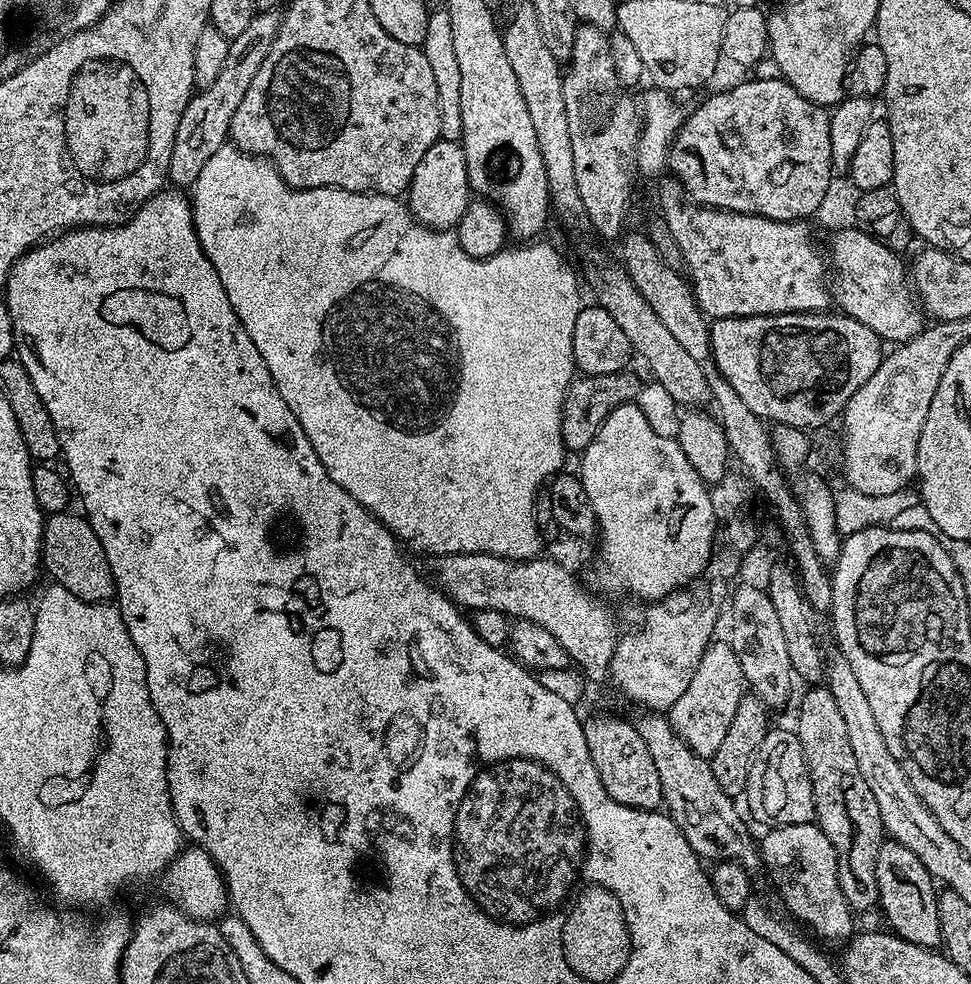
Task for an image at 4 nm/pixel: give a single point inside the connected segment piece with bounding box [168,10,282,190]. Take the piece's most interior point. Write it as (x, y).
(206, 124)

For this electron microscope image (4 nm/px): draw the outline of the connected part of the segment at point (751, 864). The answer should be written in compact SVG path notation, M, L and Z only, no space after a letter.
M649 711L640 715L644 716L635 717L634 723L638 734L642 734L642 742L650 749L650 758L654 758L654 770L658 770L658 782L662 782L663 807L682 830L686 842L690 842L690 850L694 850L701 861L732 860L750 874L759 873L762 868L760 849L757 841L752 841L749 821L740 817L737 801L718 786L711 763L705 757L696 756L694 750L682 742L667 715Z

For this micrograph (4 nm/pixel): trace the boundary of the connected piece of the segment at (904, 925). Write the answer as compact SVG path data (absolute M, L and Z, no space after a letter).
M885 839L876 859L876 881L878 908L887 927L906 942L931 950L939 949L942 941L936 901L938 888L917 855L896 840Z

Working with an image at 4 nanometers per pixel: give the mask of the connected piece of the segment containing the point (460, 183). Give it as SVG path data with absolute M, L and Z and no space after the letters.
M436 140L434 146L430 146L426 154L422 154L422 162L418 162L418 170L414 170L412 184L406 193L406 203L413 216L419 224L428 228L452 230L462 218L462 214L466 214L469 199L463 144L454 140Z

